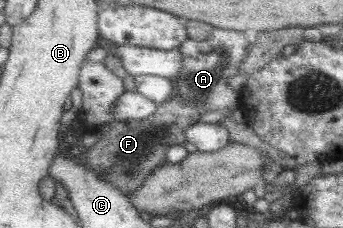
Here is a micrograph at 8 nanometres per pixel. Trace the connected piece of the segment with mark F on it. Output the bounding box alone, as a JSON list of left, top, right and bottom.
[80,95,204,195]

